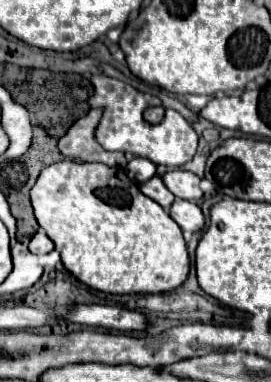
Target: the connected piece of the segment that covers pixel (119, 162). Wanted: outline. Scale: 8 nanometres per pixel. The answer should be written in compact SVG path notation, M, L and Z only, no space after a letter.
M91 108L86 117L78 119L68 133L58 141L58 149L64 157L76 159L76 161L102 161L109 167L126 167L126 157L122 152L104 151L98 141L94 139L94 133L100 119L102 109Z

